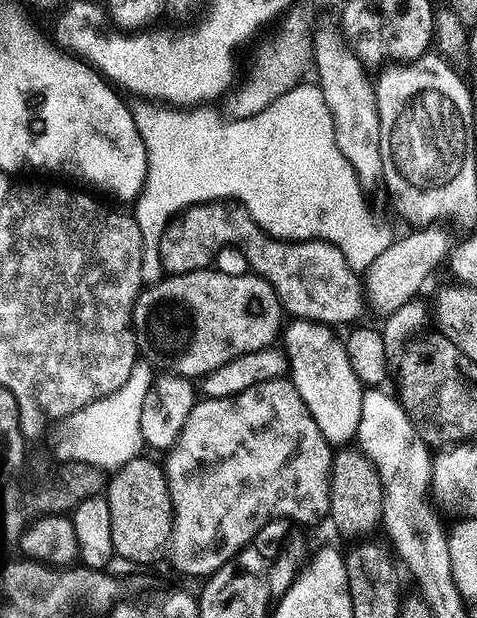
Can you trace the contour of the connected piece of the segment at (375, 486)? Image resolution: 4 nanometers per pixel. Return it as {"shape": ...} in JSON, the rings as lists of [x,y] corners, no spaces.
{"shape":[[[341,447],[333,454],[333,474],[329,477],[329,515],[341,537],[365,539],[368,533],[378,532],[382,524],[383,487],[371,459],[357,447]]]}

